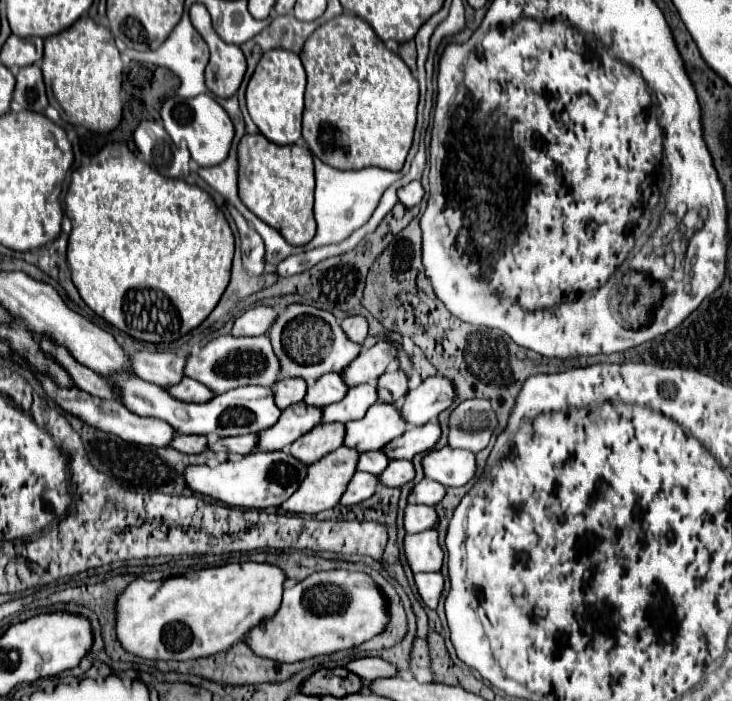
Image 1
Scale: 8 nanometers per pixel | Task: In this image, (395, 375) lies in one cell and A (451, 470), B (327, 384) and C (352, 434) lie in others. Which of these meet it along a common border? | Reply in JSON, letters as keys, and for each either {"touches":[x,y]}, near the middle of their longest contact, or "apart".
{"A":"apart","B":"apart","C":{"touches":[387,403]}}

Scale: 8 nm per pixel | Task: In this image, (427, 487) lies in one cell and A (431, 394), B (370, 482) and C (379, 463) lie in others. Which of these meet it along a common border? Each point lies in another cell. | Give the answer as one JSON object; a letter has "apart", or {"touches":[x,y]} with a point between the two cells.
{"A":"apart","B":"apart","C":"apart"}

